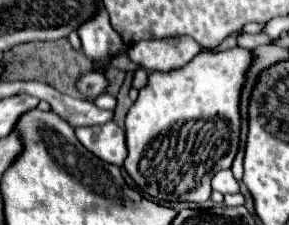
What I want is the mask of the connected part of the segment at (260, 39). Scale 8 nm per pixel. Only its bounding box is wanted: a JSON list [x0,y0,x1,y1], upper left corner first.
[239,32,273,50]

